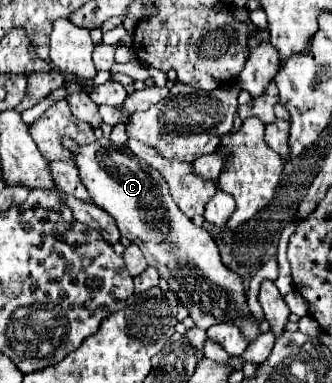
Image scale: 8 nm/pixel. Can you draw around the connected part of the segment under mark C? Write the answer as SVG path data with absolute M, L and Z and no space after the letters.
M62 137L62 147L70 151L92 203L110 213L116 219L120 233L142 249L148 265L156 267L170 289L178 293L178 299L190 311L190 317L198 327L208 329L212 323L234 323L248 343L260 337L260 323L248 309L244 279L222 263L214 237L204 227L196 227L178 209L166 181L154 167L134 157L126 143L116 145L106 137L88 145Z

